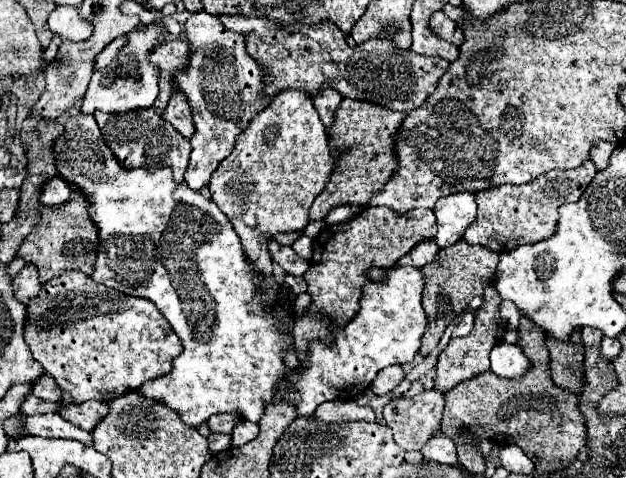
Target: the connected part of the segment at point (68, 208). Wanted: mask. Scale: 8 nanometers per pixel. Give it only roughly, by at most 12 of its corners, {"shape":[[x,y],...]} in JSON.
{"shape":[[84,196],[40,206],[16,256],[40,284],[92,274],[98,232]]}

